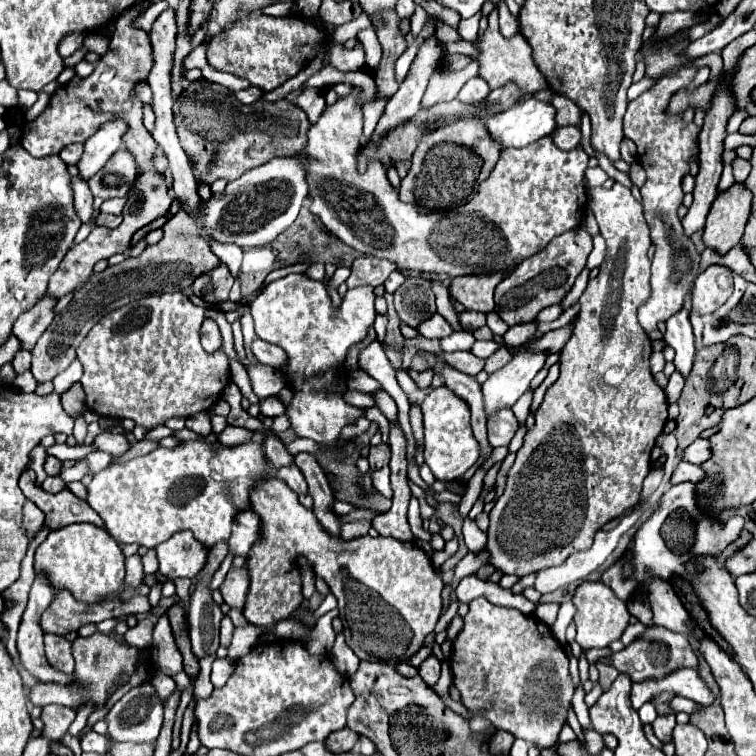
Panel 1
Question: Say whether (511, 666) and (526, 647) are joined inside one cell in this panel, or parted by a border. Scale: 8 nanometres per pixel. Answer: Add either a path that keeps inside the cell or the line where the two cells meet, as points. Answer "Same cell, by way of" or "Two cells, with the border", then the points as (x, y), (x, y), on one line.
Same cell, by way of (516, 657)

